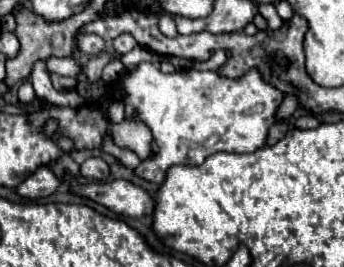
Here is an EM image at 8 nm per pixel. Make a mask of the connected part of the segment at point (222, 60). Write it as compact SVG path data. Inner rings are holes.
M223 50L215 51L210 59L205 62L194 63L194 68L198 70L211 70L218 71L218 69L224 65L227 61L226 52Z

